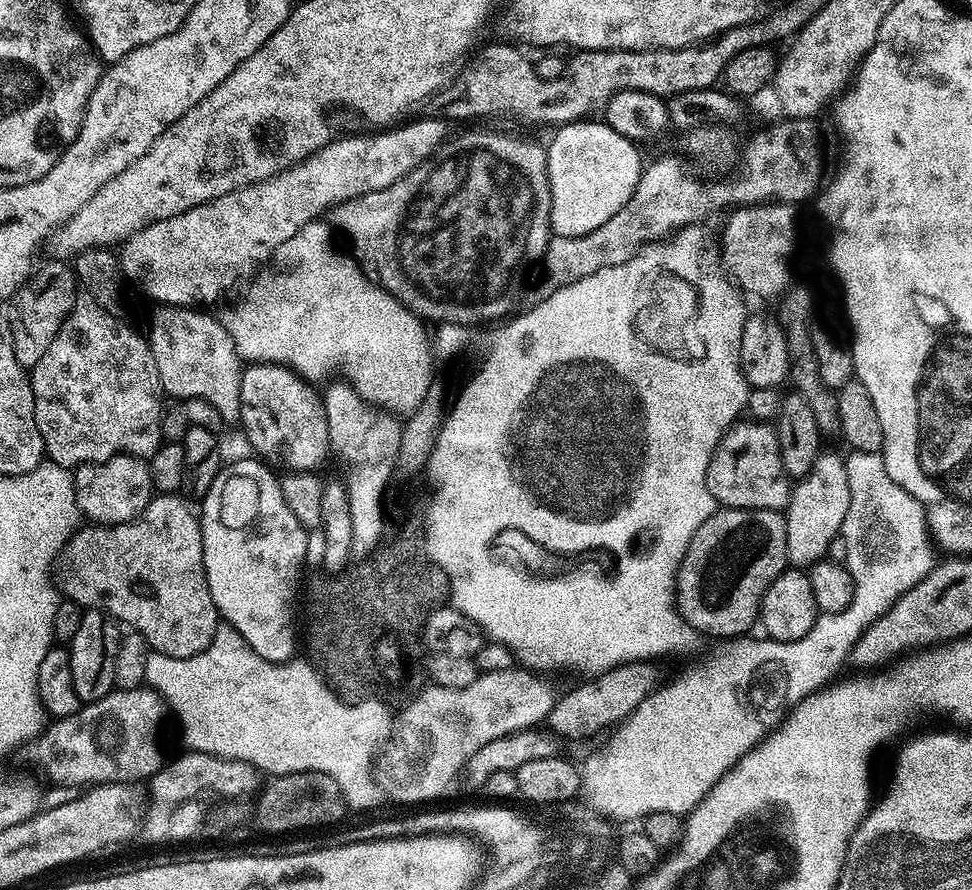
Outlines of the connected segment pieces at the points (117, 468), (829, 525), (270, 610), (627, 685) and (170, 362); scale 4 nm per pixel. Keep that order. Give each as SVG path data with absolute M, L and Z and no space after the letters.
M115 456L97 464L82 464L75 469L74 479L83 519L96 526L128 524L146 510L154 495L150 470L138 456Z
M822 454L816 460L809 476L803 477L799 481L800 484L791 489L788 506L783 513L782 519L786 526L786 554L788 555L788 563L793 568L807 570L813 564L817 564L819 560L827 557L830 550L830 542L834 542L840 536L840 528L844 524L846 518L846 510L850 510L850 482L846 478L846 466L841 457L828 456Z
M259 459L236 460L232 465L221 467L220 473L214 478L210 490L204 495L202 507L199 509L198 519L200 521L200 533L202 534L202 546L204 547L204 573L206 582L210 590L210 598L214 598L214 606L217 613L232 627L238 630L238 634L260 655L264 660L271 664L282 664L293 659L296 648L296 628L292 625L292 607L296 604L296 591L300 588L300 571L304 568L304 559L308 556L308 536L309 533L294 518L294 513L290 511L290 506L286 506L286 498L280 489L280 481L277 473L269 465L261 462Z
M651 663L622 664L595 677L590 684L580 684L573 692L557 699L546 724L553 737L564 740L584 740L596 736L603 728L611 729L627 718L657 687L656 672Z
M160 306L152 316L152 333L146 339L152 347L154 362L158 366L158 378L169 397L177 396L180 402L190 398L202 398L222 414L225 425L235 425L242 410L242 357L236 352L236 343L219 319L208 312L199 312L196 306Z

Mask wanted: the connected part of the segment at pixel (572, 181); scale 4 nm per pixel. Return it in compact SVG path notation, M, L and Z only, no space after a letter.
M573 122L555 129L556 137L546 144L550 178L551 231L557 236L585 236L602 222L610 222L630 202L640 181L642 163L633 141L618 134L609 124Z

